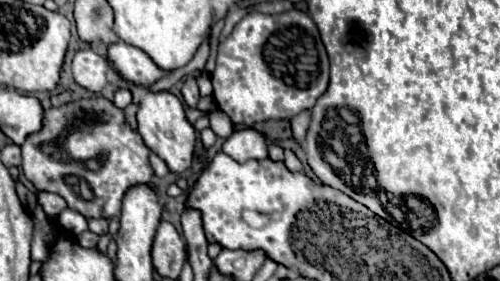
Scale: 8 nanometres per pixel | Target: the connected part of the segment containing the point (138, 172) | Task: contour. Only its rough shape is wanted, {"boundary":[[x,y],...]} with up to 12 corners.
{"boundary":[[105,97],[45,111],[23,175],[87,219],[151,183],[149,149]]}

